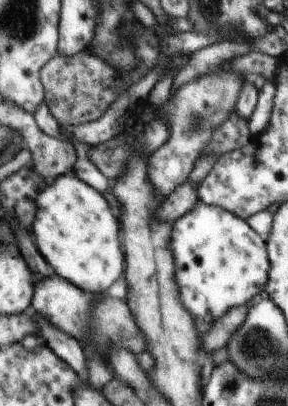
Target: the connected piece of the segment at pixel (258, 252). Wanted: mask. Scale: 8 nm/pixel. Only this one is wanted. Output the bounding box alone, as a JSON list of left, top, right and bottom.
[171,202,270,323]

